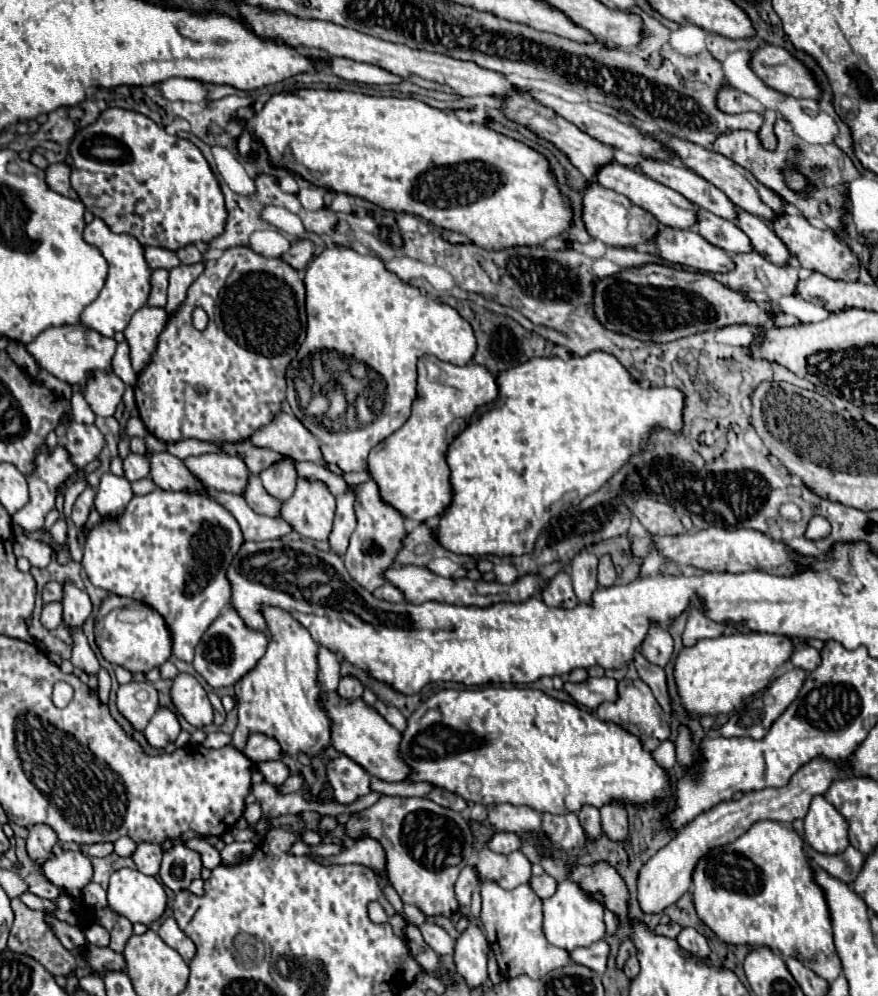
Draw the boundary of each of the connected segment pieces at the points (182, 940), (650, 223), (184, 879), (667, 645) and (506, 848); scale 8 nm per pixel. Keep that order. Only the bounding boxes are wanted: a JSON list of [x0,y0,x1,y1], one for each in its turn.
[[159,917,195,963],[583,183,659,249],[159,845,201,893],[641,623,673,667],[487,831,521,855]]

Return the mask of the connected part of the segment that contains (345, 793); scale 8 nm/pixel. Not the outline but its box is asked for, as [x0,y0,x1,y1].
[325,755,371,803]

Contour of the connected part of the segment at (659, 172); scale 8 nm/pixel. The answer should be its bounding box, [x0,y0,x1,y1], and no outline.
[639,159,737,221]

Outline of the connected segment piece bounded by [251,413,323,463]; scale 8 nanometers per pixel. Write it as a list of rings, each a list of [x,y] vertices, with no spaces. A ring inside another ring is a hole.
[[[279,413],[273,421],[251,435],[251,443],[257,447],[267,447],[297,461],[313,461],[321,463],[319,441],[301,425],[295,415]]]

